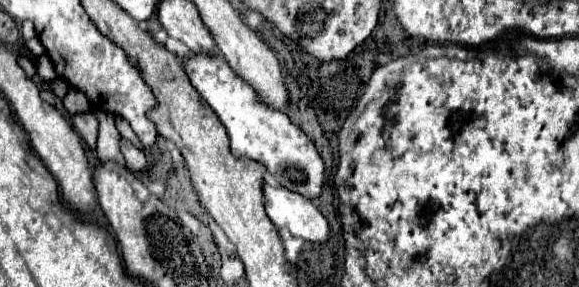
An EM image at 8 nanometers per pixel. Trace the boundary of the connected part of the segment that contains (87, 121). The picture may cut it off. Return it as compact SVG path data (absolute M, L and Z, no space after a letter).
M76 113L72 115L72 123L76 131L84 137L84 141L94 149L96 147L96 135L98 135L98 121L92 113Z

